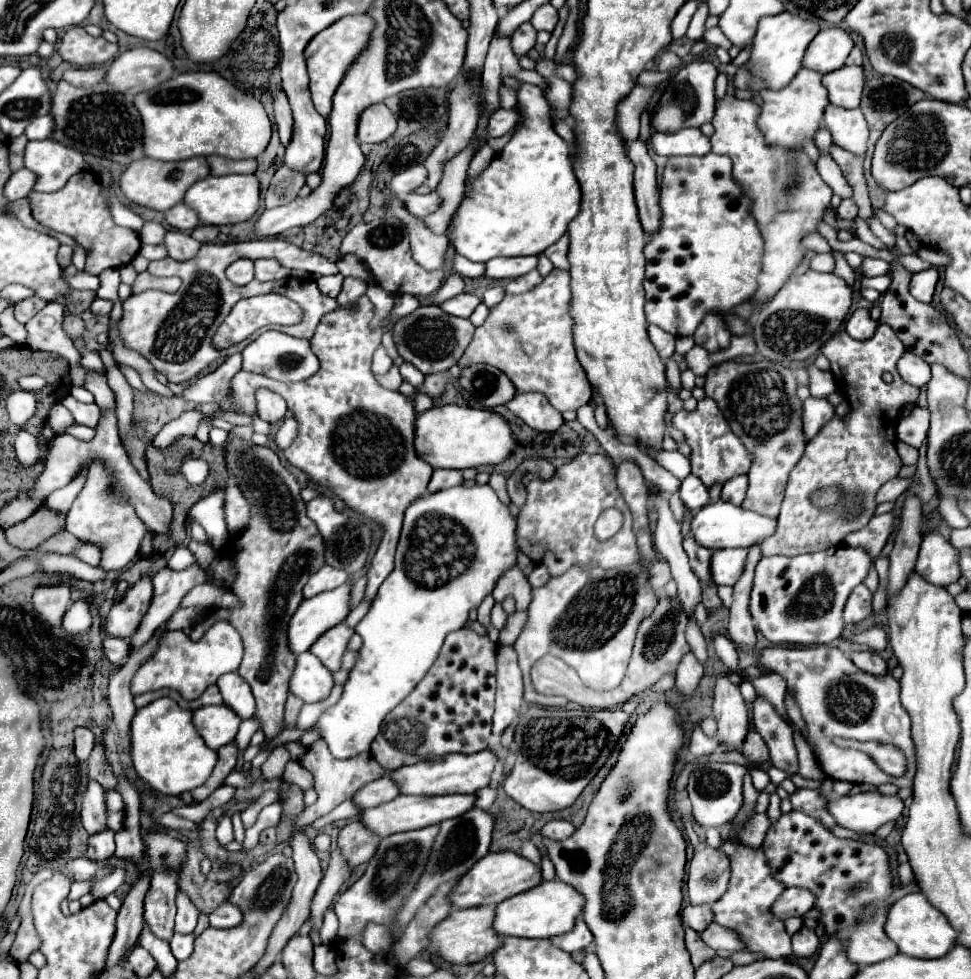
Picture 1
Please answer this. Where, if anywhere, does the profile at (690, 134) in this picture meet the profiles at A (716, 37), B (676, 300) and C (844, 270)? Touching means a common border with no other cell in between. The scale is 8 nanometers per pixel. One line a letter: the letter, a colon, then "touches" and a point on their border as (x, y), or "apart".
A: apart
B: touches (690, 155)
C: apart

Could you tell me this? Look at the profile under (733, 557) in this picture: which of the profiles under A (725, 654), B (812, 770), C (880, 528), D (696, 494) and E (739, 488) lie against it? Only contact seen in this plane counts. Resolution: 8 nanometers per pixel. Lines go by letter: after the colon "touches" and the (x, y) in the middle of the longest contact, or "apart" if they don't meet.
A: apart
B: apart
C: apart
D: apart
E: apart

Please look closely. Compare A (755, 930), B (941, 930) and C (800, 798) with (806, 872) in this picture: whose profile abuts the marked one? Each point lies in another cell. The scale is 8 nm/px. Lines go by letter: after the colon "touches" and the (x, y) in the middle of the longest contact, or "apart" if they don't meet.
A: touches (771, 867)
B: touches (887, 935)
C: touches (812, 817)

